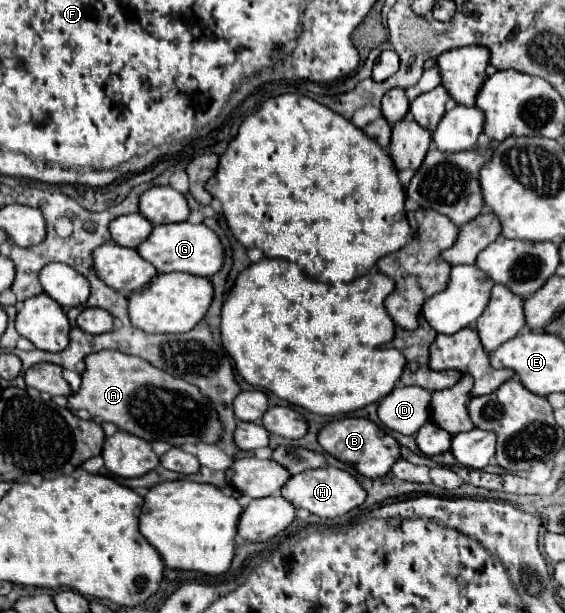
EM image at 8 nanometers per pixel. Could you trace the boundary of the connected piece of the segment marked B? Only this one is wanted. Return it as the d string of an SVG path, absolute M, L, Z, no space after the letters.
M344 417L344 419L330 421L318 433L318 443L326 453L330 453L342 463L352 465L362 477L368 477L368 479L384 477L400 457L400 445L394 441L394 437L390 437L384 429L374 425L372 421L360 419L360 417Z

